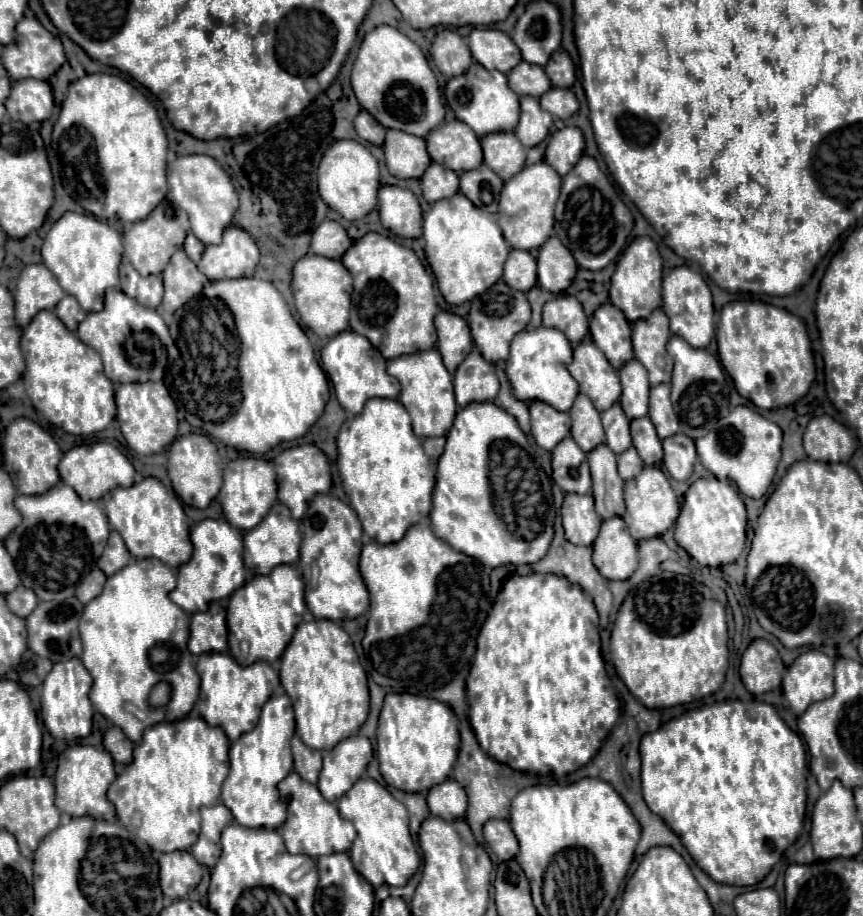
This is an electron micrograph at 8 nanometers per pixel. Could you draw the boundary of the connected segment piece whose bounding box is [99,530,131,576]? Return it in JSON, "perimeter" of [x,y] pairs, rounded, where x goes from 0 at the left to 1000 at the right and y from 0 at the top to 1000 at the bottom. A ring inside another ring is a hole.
{"perimeter":[[[131,579],[129,585],[126,585],[126,592],[124,592],[122,600],[119,600],[119,607],[117,607],[117,611],[115,611],[115,620],[117,620],[124,629],[129,629],[129,627],[133,627],[136,622],[145,620],[149,614],[152,614],[152,605],[149,605],[149,600],[145,598],[143,587]]]}

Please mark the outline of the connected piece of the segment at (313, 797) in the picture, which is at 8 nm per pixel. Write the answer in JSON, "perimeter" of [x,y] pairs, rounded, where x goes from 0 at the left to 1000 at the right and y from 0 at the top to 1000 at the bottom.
{"perimeter":[[[337,843],[323,856],[323,862],[326,862],[328,869],[337,871],[335,891],[333,891],[333,895],[326,904],[335,932],[353,932],[353,934],[360,934],[360,937],[370,937],[370,934],[386,932],[386,930],[402,930],[407,926],[409,917],[414,915],[409,900],[400,897],[393,891],[393,884],[390,884],[388,878],[372,871],[372,865],[367,862],[365,856],[351,852],[344,843]]]}

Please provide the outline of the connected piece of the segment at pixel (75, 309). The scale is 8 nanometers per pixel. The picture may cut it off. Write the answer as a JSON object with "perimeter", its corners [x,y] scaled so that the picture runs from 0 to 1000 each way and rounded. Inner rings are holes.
{"perimeter":[[[75,323],[66,334],[64,334],[64,343],[68,345],[68,349],[82,360],[87,362],[92,352],[101,345],[98,338],[94,338],[92,330],[85,325],[85,323]]]}

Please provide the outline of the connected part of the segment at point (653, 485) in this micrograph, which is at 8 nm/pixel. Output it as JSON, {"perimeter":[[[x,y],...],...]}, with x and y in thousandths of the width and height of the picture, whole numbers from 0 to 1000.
{"perimeter":[[[747,509],[738,522],[724,526],[724,550],[727,559],[722,568],[727,570],[727,576],[736,590],[759,587],[771,583],[775,576],[782,574],[782,568],[787,563],[787,546],[773,520],[761,509]]]}

